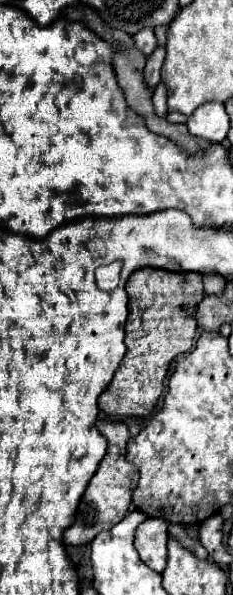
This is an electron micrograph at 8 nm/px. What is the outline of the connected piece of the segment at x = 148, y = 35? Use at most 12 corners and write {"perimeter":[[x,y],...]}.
{"perimeter":[[153,29],[137,33],[133,37],[135,47],[141,53],[155,49]]}

